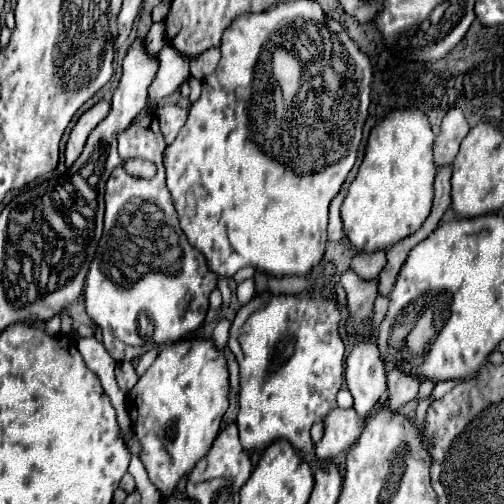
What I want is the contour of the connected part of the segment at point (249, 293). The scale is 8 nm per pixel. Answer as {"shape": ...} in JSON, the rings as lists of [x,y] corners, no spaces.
{"shape":[[[244,280],[236,284],[236,298],[240,306],[244,306],[252,296],[254,296],[254,280]]]}

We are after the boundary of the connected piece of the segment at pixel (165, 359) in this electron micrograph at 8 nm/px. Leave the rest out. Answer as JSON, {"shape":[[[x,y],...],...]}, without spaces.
{"shape":[[[196,338],[196,340],[182,339],[178,342],[165,344],[152,362],[152,366],[144,372],[138,384],[128,394],[128,414],[132,418],[132,428],[136,438],[142,444],[142,462],[146,466],[150,482],[162,492],[172,494],[176,482],[188,474],[198,460],[206,456],[214,438],[220,432],[222,418],[228,410],[228,362],[222,350],[214,346],[212,340]]]}

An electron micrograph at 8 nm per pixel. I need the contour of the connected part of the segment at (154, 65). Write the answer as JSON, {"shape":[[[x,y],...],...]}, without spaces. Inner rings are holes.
{"shape":[[[134,38],[134,42],[132,42],[130,48],[128,48],[128,54],[124,56],[124,62],[122,62],[122,78],[120,78],[118,88],[114,90],[110,114],[90,132],[88,142],[86,142],[86,146],[84,146],[84,152],[82,152],[80,158],[78,158],[78,164],[82,164],[82,160],[84,160],[84,162],[90,160],[90,156],[94,154],[94,150],[96,150],[100,144],[104,144],[104,146],[114,144],[118,132],[124,130],[124,128],[128,128],[130,122],[132,122],[142,110],[148,110],[148,108],[150,108],[148,88],[150,88],[150,84],[152,84],[156,72],[158,72],[158,58],[152,56],[152,54],[146,50],[144,40]]]}

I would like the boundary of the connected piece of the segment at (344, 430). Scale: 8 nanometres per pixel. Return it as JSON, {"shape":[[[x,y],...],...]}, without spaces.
{"shape":[[[334,408],[324,418],[324,436],[316,444],[316,456],[320,460],[334,458],[346,452],[362,432],[362,420],[356,416],[354,408]]]}

